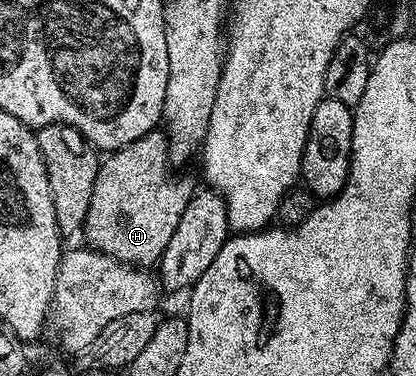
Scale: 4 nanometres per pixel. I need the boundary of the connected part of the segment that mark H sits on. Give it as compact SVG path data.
M160 128L109 153L100 163L94 192L90 196L90 208L82 231L82 238L88 241L85 243L100 254L130 266L155 267L194 193L190 179L175 178L172 173L168 140Z

